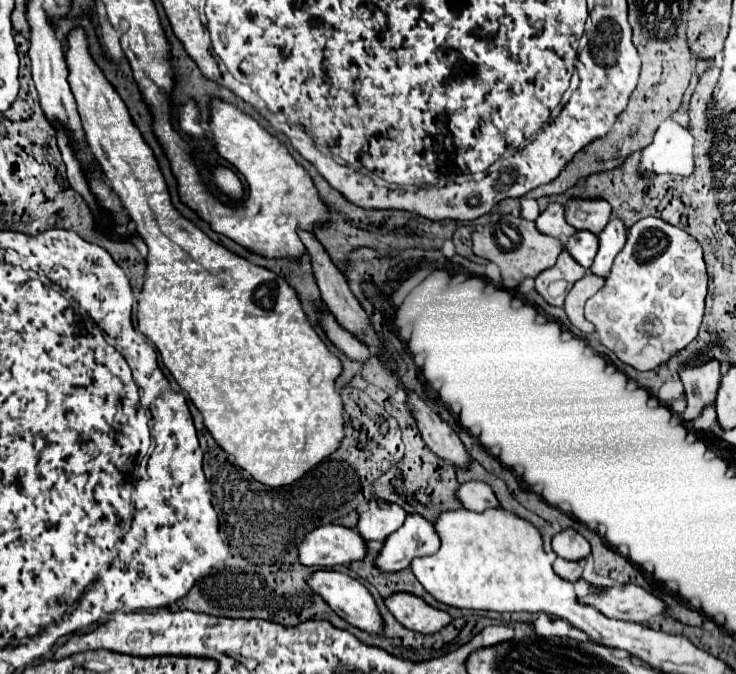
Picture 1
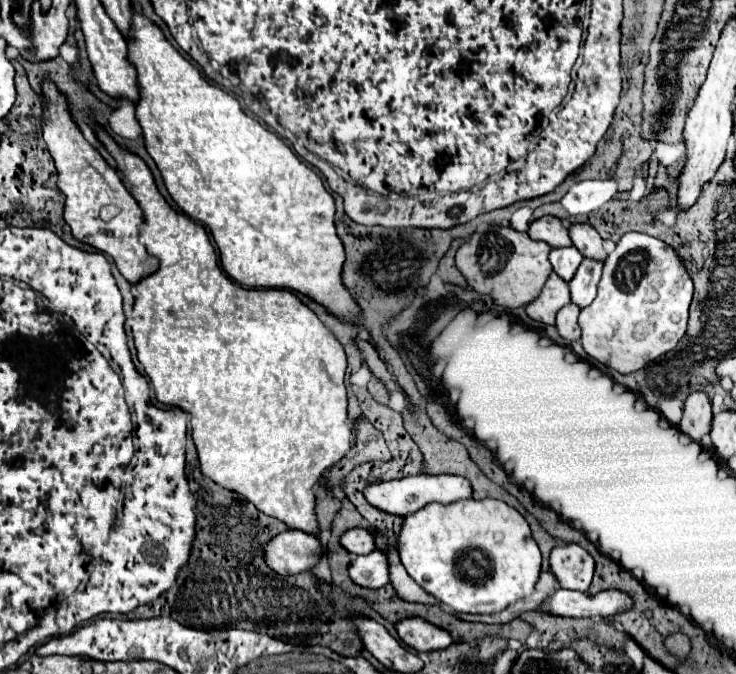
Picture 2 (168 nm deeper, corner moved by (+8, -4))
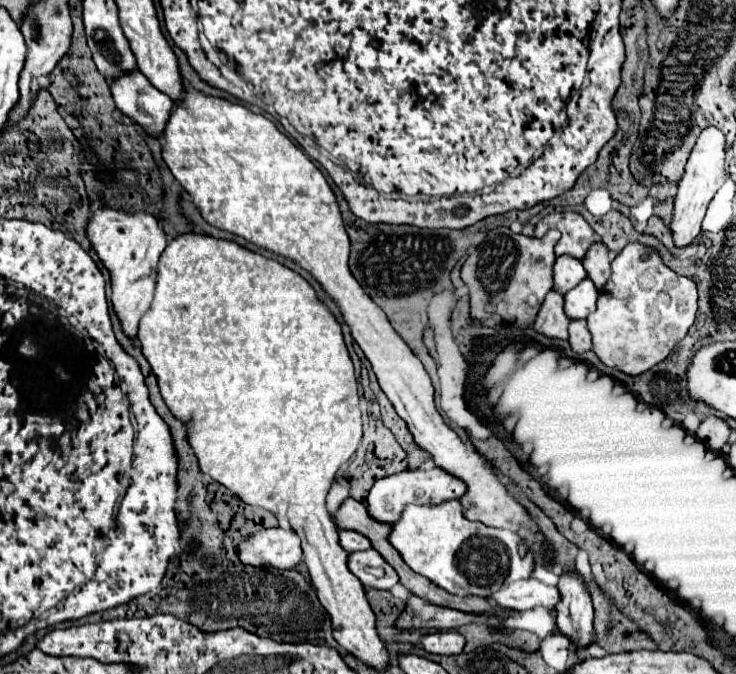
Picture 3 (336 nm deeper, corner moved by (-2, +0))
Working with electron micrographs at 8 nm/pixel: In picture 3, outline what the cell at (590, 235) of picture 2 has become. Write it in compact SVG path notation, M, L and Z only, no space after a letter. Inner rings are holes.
M596 244L584 256L582 264L586 268L586 278L590 278L594 282L594 286L598 290L602 290L608 276L610 276L610 252L608 252L608 248L604 244Z

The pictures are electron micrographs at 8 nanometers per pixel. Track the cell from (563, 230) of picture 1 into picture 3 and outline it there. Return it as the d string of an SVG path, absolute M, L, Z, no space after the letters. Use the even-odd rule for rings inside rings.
M564 210L564 212L552 212L548 216L544 216L538 224L536 224L536 238L542 238L548 230L560 230L562 238L558 240L554 254L562 256L568 254L576 260L582 260L588 252L588 248L592 244L596 244L600 238L596 236L596 232L590 228L590 224L576 212Z

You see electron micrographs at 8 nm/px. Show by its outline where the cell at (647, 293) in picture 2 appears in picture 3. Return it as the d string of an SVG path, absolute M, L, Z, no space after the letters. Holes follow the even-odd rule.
M628 244L612 260L612 276L598 296L596 310L588 316L588 330L592 332L592 350L602 364L616 368L624 374L638 376L662 362L674 350L674 346L686 336L686 332L694 324L696 302L698 292L696 284L690 278L678 276L668 266L664 266L658 252L648 250L642 244Z

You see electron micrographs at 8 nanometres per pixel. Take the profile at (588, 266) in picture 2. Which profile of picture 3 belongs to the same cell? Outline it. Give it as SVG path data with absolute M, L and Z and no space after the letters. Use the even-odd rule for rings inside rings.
M582 280L576 288L572 288L564 296L564 312L570 320L584 320L594 310L594 302L598 300L598 290L590 280Z

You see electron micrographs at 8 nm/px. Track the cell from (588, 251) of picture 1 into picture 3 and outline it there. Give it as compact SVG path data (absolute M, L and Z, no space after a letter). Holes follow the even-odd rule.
M558 256L554 264L554 290L566 294L574 286L578 286L586 278L586 270L582 268L580 260L572 256Z

